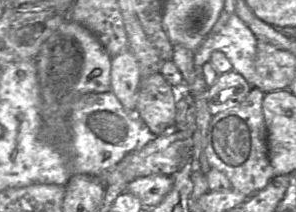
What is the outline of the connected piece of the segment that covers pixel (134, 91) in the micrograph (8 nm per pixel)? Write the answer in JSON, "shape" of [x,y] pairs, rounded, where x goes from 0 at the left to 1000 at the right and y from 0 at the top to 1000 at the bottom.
{"shape":[[[436,231],[375,274],[375,434],[416,505],[453,533],[476,377],[466,292]]]}

